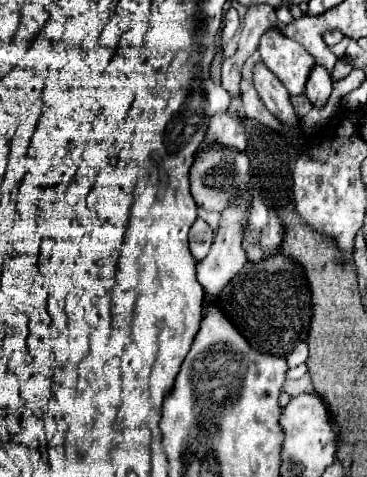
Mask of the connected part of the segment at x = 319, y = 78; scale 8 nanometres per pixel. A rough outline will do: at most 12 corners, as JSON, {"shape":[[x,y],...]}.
{"shape":[[314,66],[304,94],[322,108],[332,92],[332,80],[322,66]]}

